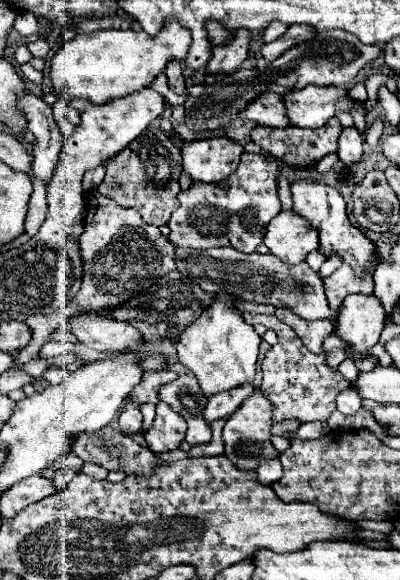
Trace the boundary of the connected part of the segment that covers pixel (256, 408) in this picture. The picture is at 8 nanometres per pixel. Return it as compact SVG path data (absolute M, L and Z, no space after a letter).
M254 390L250 398L244 400L244 404L228 418L224 430L222 430L222 440L224 440L224 456L232 460L238 468L238 456L240 458L258 458L258 460L270 460L278 458L280 452L272 446L270 442L270 428L272 428L272 412L270 412L270 402L260 390Z

